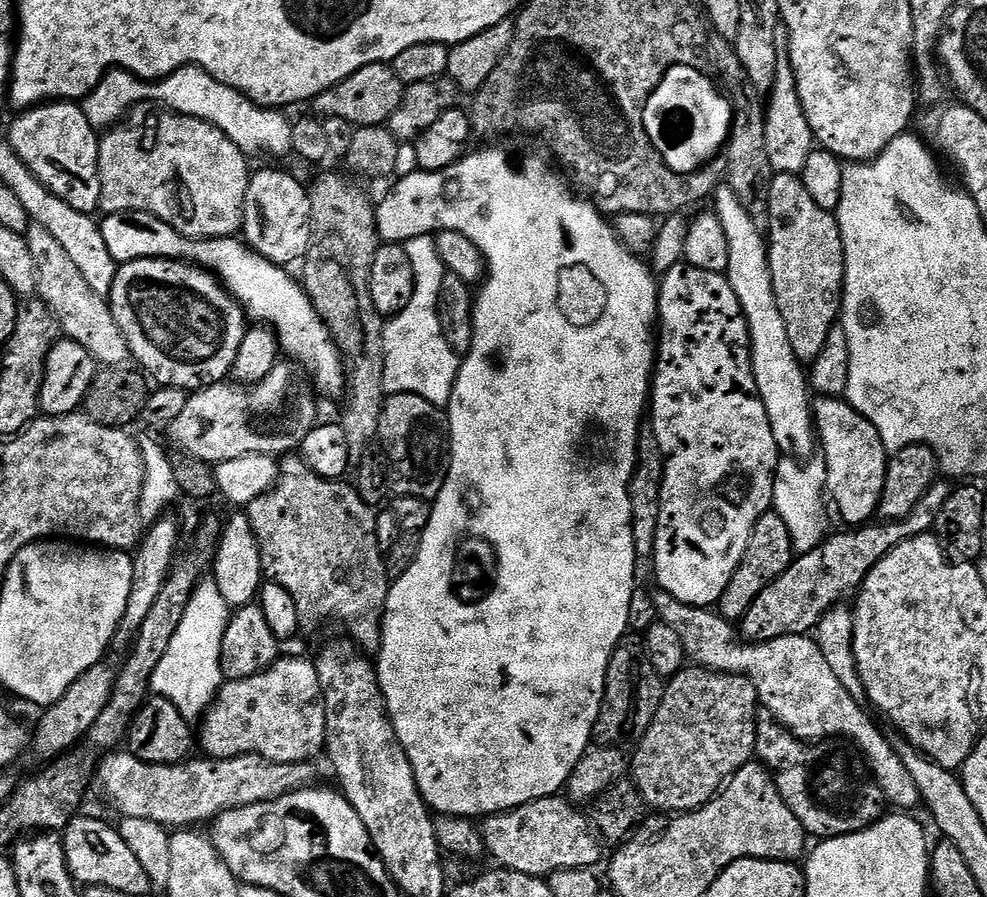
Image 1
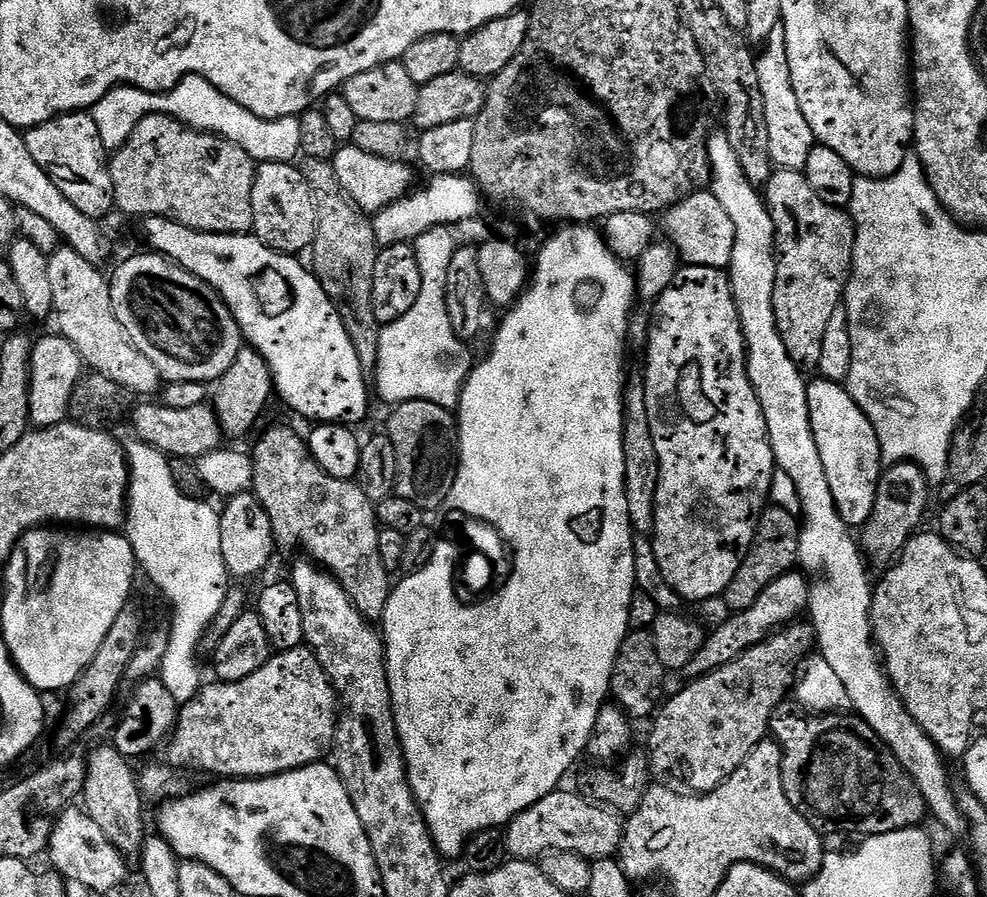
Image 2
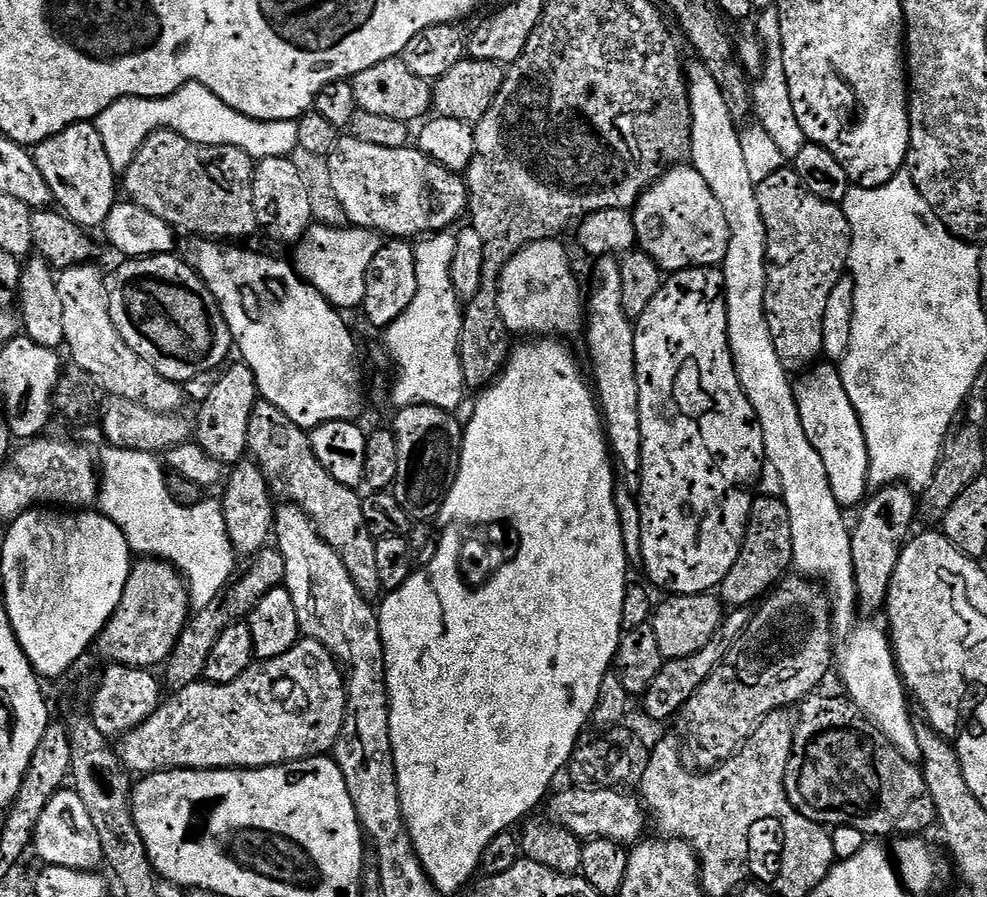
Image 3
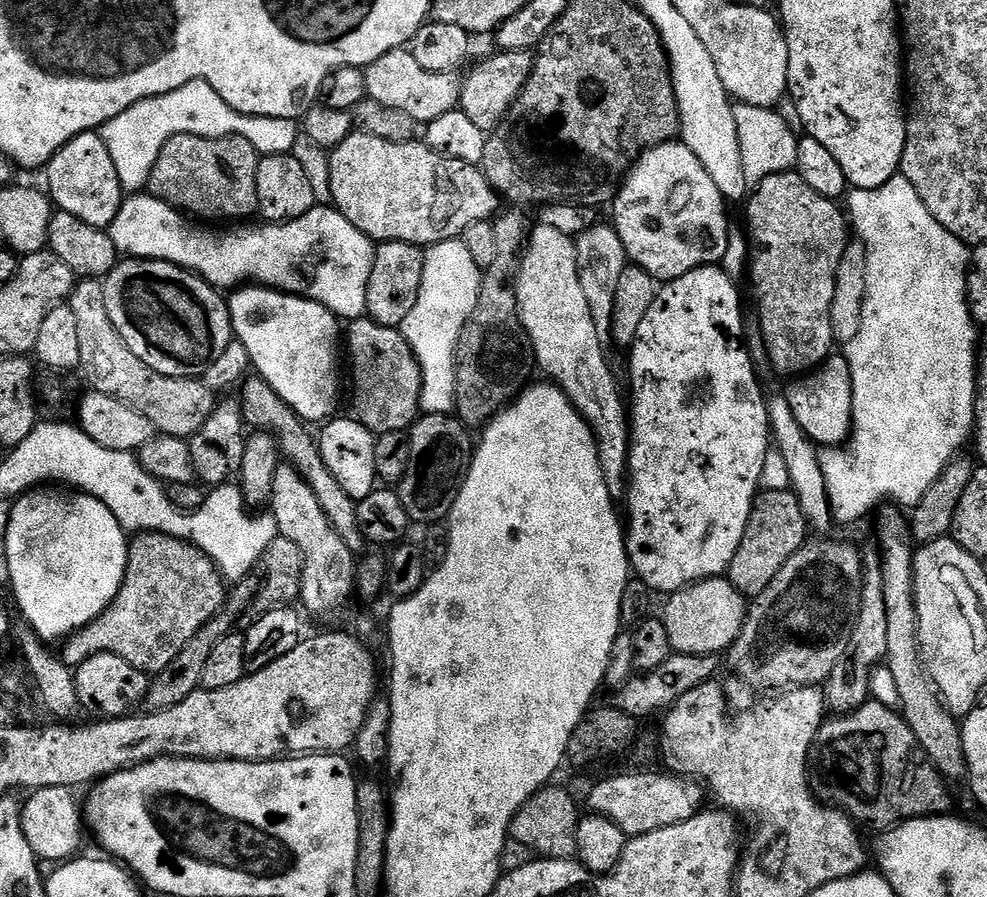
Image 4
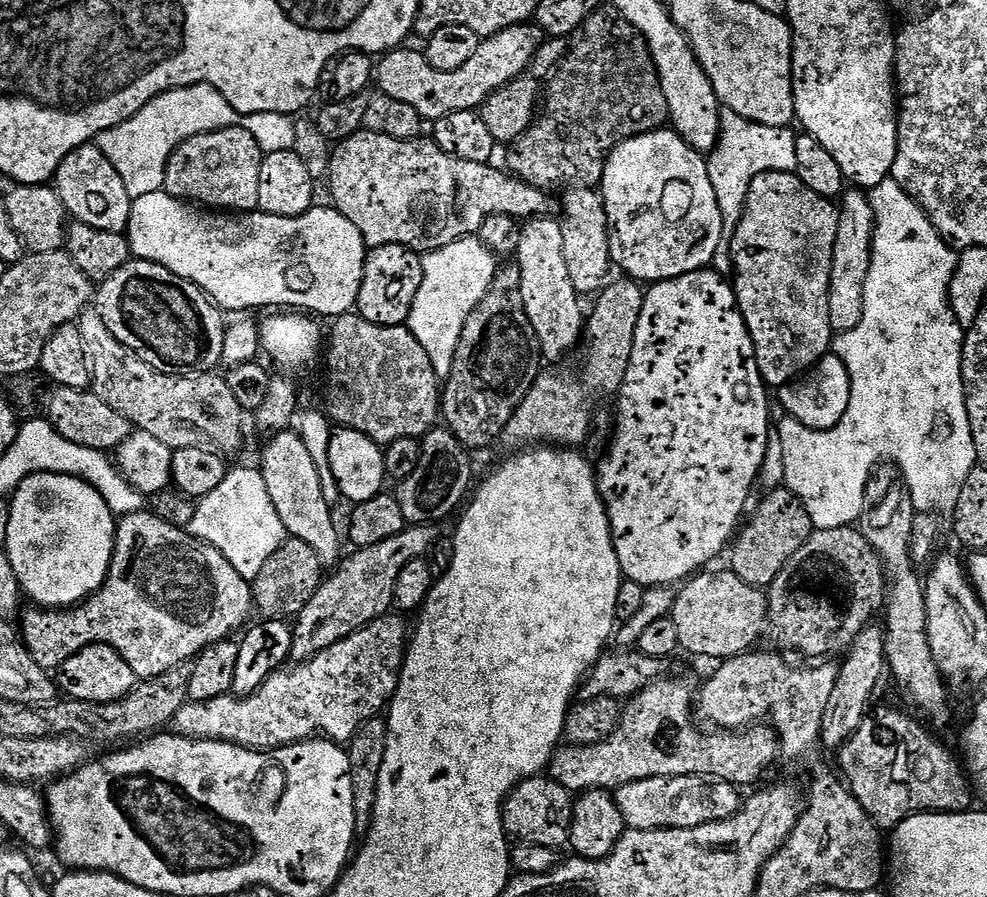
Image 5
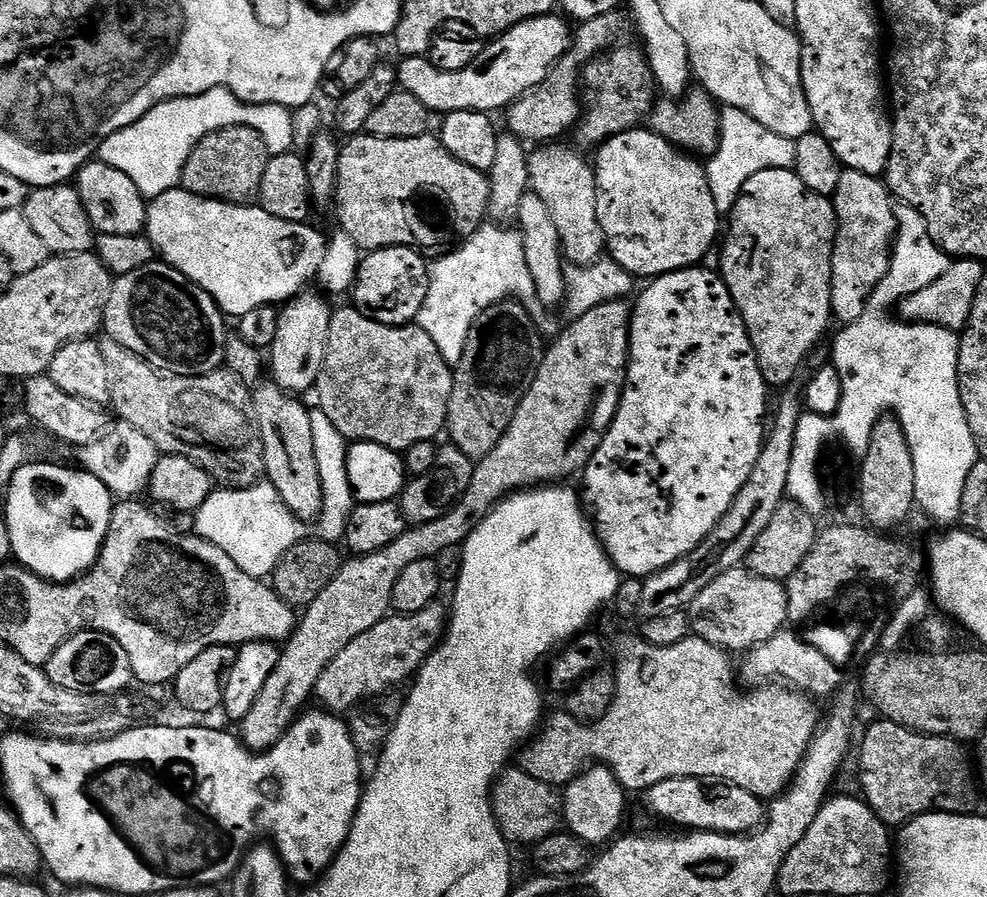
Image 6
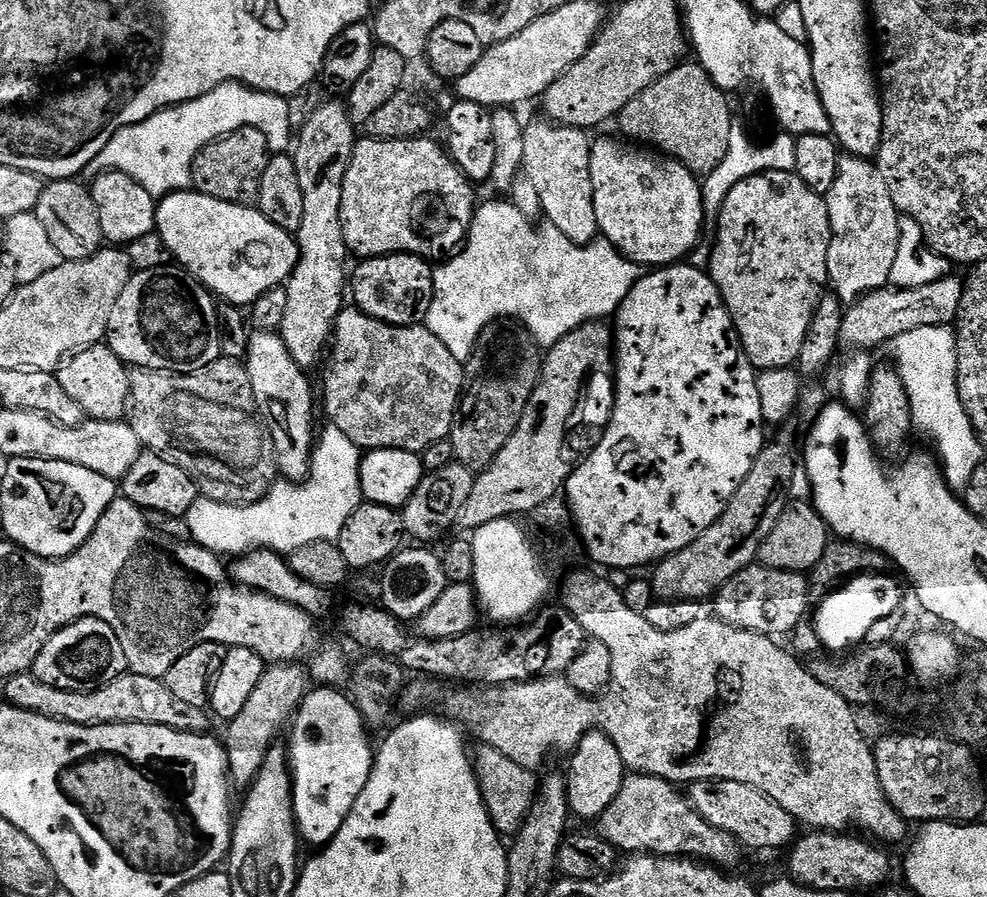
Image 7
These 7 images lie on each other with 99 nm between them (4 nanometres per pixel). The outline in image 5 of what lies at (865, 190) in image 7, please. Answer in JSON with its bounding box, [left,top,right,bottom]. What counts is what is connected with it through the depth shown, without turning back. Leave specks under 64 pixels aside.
[828,190,876,334]

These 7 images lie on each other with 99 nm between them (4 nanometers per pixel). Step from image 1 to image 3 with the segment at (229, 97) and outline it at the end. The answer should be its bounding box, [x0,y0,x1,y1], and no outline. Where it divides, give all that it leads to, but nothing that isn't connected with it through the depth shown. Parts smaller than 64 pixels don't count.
[94,83,300,174]

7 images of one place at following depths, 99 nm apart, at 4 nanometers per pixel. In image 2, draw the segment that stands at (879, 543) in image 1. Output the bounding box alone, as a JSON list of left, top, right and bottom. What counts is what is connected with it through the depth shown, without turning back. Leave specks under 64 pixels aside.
[682,570,810,680]

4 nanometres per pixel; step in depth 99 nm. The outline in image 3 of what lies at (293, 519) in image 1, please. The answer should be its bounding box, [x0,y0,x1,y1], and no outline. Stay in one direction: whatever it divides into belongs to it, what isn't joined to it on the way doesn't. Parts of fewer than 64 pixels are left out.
[248,398,382,598]

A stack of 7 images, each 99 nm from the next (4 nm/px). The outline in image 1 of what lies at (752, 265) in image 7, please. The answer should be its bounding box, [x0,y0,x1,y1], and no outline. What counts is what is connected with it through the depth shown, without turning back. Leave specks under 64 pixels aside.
[766,173,844,362]

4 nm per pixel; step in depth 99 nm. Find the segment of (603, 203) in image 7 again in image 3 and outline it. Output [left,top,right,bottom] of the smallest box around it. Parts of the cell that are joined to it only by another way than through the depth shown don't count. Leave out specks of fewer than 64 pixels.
[631,167,730,273]

